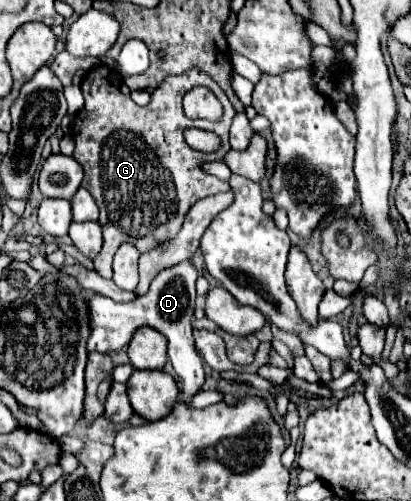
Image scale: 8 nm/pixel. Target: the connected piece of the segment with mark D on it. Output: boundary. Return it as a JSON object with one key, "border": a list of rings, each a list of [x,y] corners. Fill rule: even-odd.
{"border":[[[180,262],[172,268],[162,270],[150,284],[148,294],[140,296],[134,302],[118,304],[104,296],[92,296],[88,298],[90,308],[90,326],[92,334],[88,340],[88,352],[100,352],[110,354],[126,346],[132,338],[132,334],[142,328],[150,326],[158,332],[162,332],[168,338],[168,358],[174,366],[176,376],[182,384],[182,402],[192,402],[192,398],[200,392],[200,388],[206,382],[204,374],[204,360],[200,358],[194,338],[192,338],[192,318],[194,318],[194,300],[196,300],[196,278],[198,272],[192,266],[192,262]]]}

